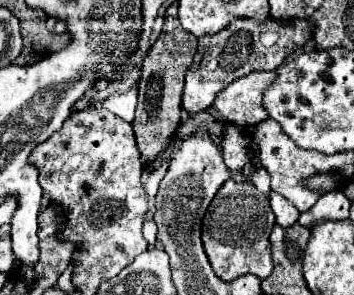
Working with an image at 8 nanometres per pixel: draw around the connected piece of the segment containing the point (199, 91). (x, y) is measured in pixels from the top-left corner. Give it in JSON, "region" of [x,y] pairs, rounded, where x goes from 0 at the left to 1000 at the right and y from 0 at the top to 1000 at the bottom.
{"region":[[[669,61],[636,102],[602,122],[568,122],[562,156],[523,251],[523,298],[511,332],[511,366],[528,386],[556,386],[590,373],[624,305],[664,278],[681,258],[698,258],[720,237],[782,237],[839,163],[862,156],[879,129],[879,95],[856,68],[822,75],[777,75],[754,61],[749,75],[726,75],[715,61]]]}

